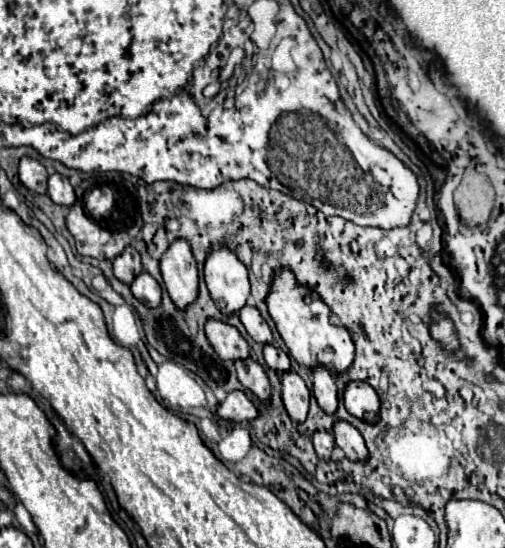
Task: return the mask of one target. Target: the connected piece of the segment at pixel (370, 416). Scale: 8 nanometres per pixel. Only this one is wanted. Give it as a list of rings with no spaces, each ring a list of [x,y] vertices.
[[[350,382],[346,392],[344,392],[344,406],[346,410],[360,418],[362,422],[376,424],[378,422],[378,410],[380,410],[380,400],[378,394],[374,392],[372,386],[366,382]]]

